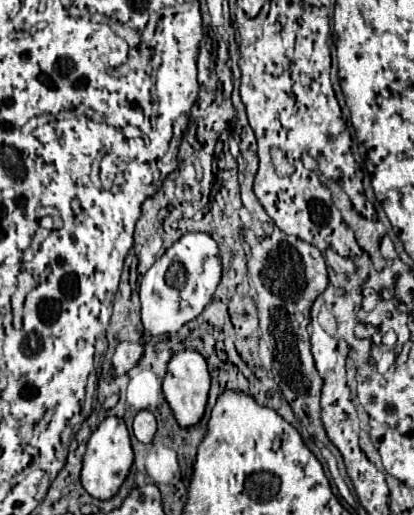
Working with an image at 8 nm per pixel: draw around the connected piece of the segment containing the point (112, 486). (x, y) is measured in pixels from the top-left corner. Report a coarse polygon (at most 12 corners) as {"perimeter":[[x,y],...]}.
{"perimeter":[[107,417],[87,441],[81,485],[111,499],[133,449],[123,419]]}

